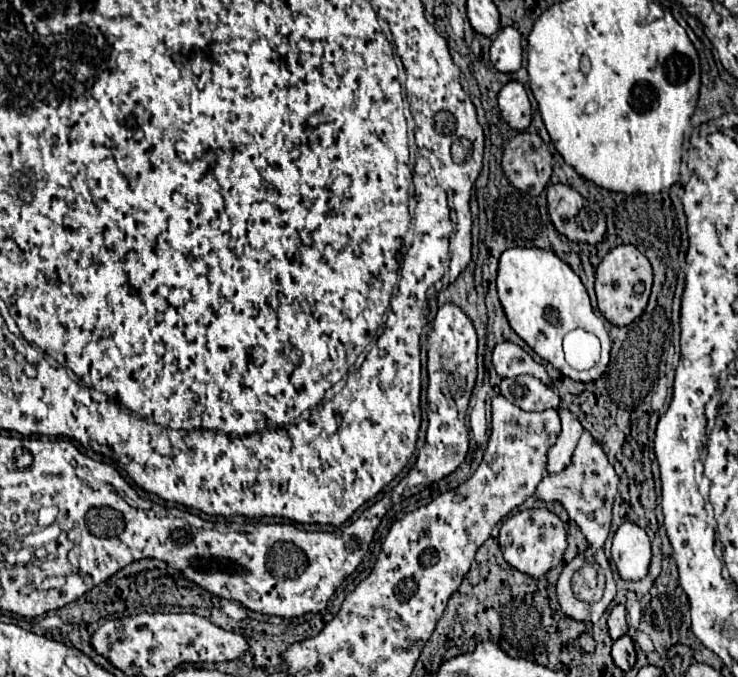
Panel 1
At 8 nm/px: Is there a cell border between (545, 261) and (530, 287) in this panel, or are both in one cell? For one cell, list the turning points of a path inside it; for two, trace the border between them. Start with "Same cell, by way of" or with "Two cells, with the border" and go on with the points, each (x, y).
Same cell, by way of (536, 274)

